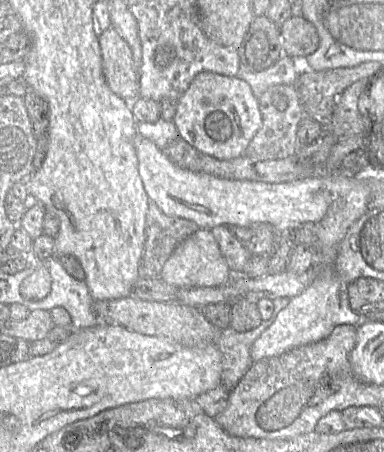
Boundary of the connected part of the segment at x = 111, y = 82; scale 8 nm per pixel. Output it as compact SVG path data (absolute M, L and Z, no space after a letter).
M113 28L99 32L99 44L102 55L102 69L109 88L125 101L132 103L139 97L139 72L134 63L132 51L125 39Z

